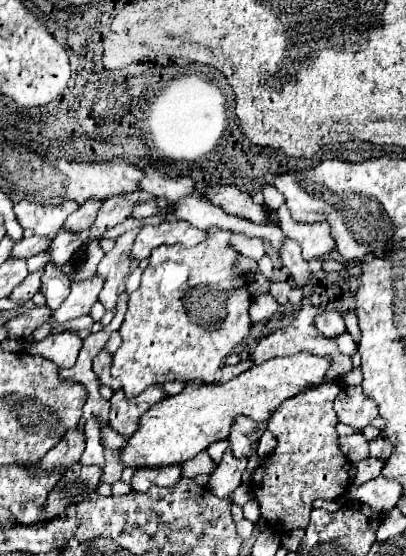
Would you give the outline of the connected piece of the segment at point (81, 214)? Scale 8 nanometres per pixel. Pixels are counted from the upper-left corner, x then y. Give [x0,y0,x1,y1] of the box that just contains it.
[64,200,102,230]

